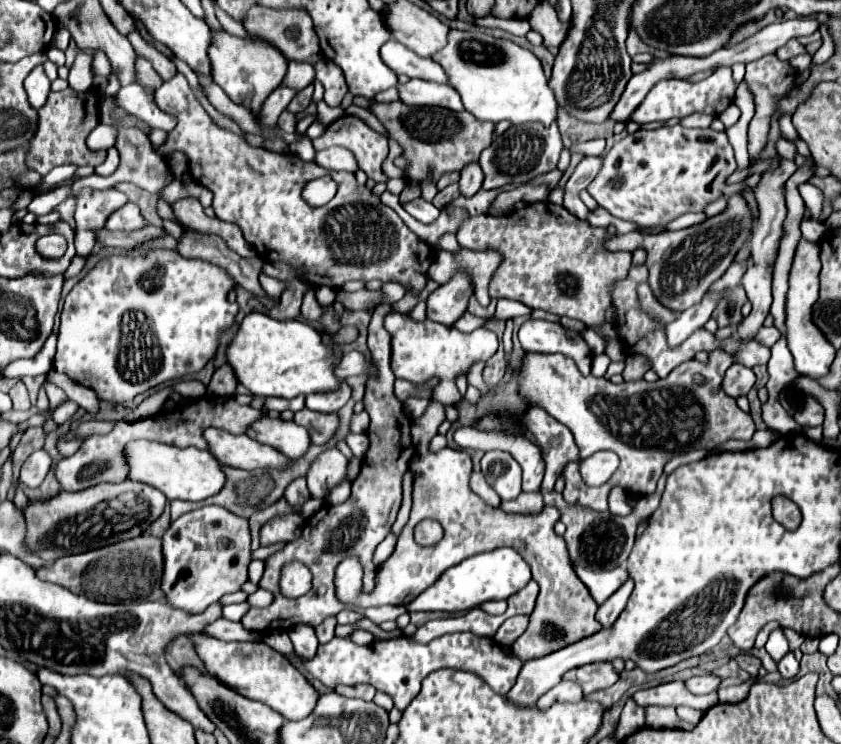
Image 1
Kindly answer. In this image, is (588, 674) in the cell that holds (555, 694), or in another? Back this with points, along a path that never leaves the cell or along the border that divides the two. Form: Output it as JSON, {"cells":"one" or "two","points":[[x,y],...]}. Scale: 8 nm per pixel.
{"cells":"two","points":[[563,680],[578,681],[579,685],[581,685],[582,687],[585,697]]}

